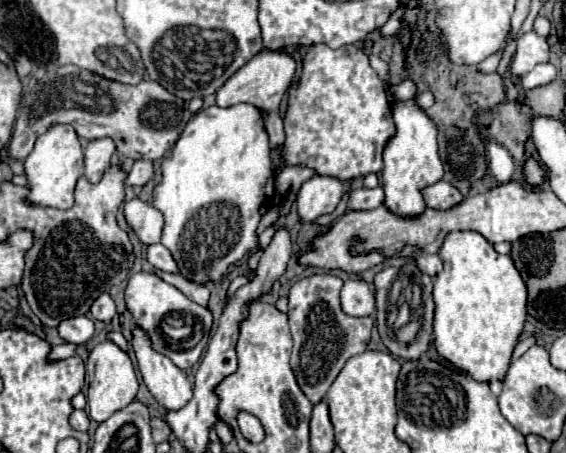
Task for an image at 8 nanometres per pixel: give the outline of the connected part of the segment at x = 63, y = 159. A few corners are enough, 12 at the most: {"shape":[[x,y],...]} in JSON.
{"shape":[[70,123],[42,133],[24,161],[28,201],[68,209],[84,175]]}

